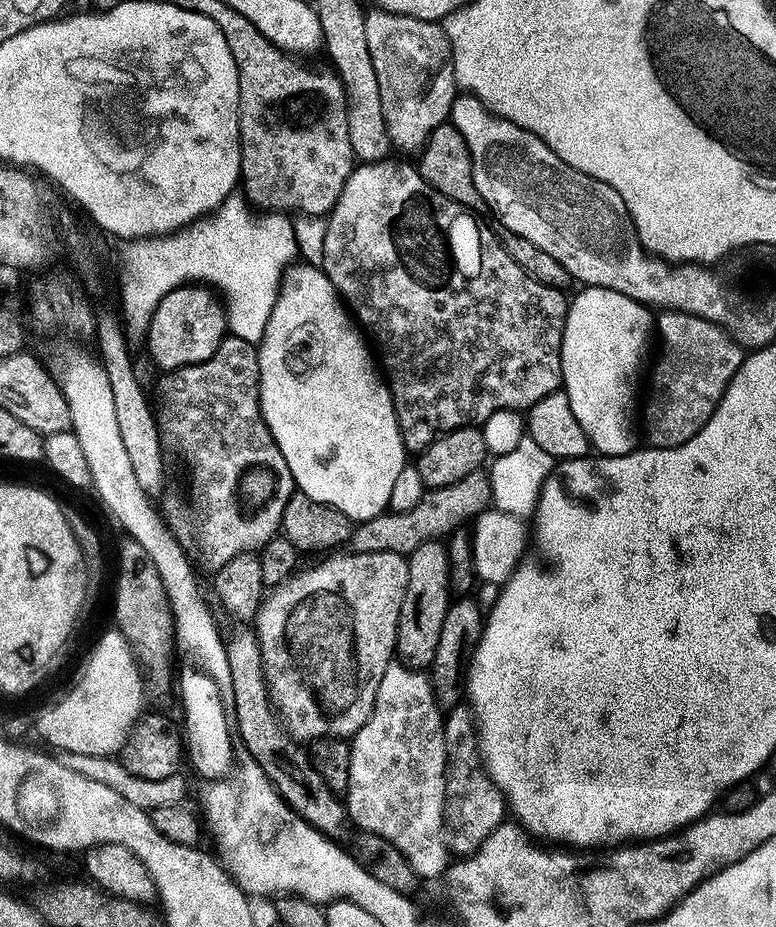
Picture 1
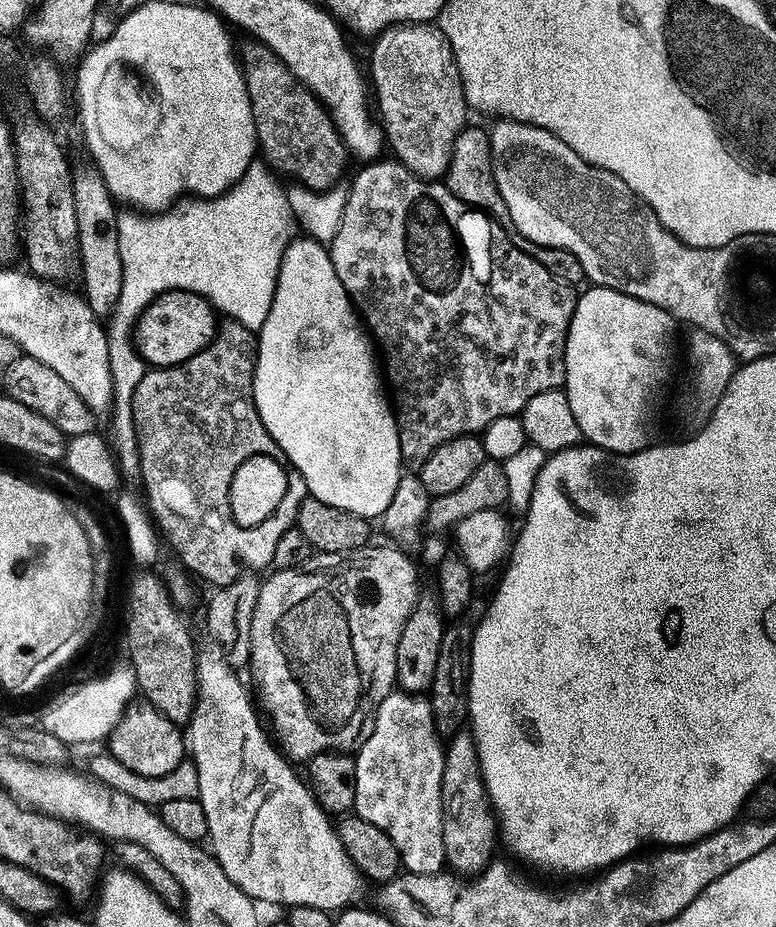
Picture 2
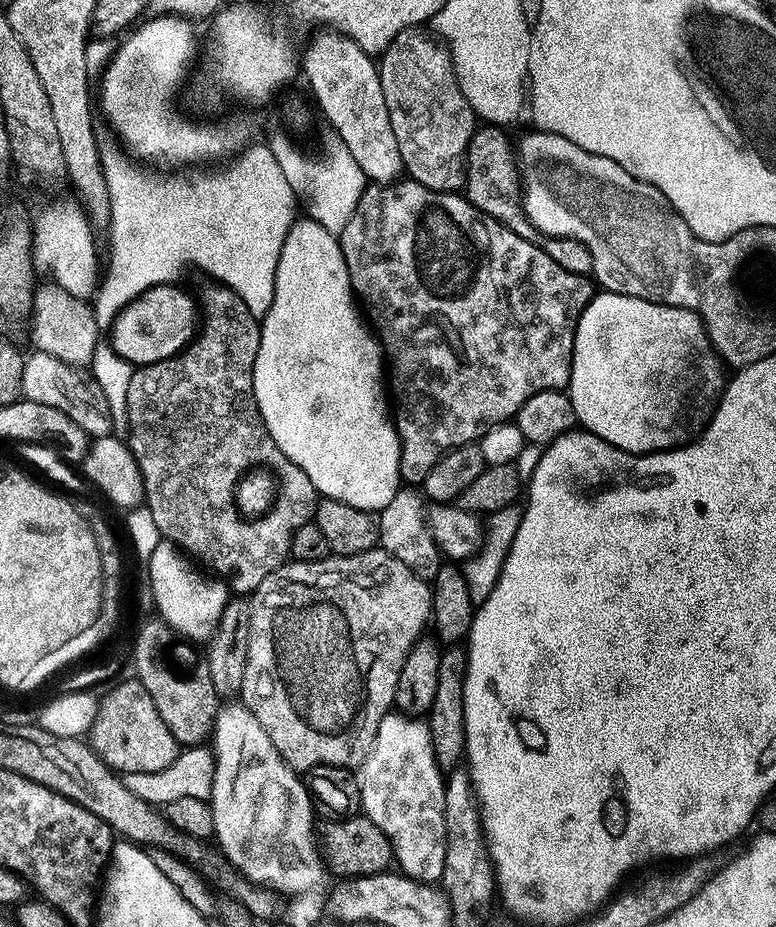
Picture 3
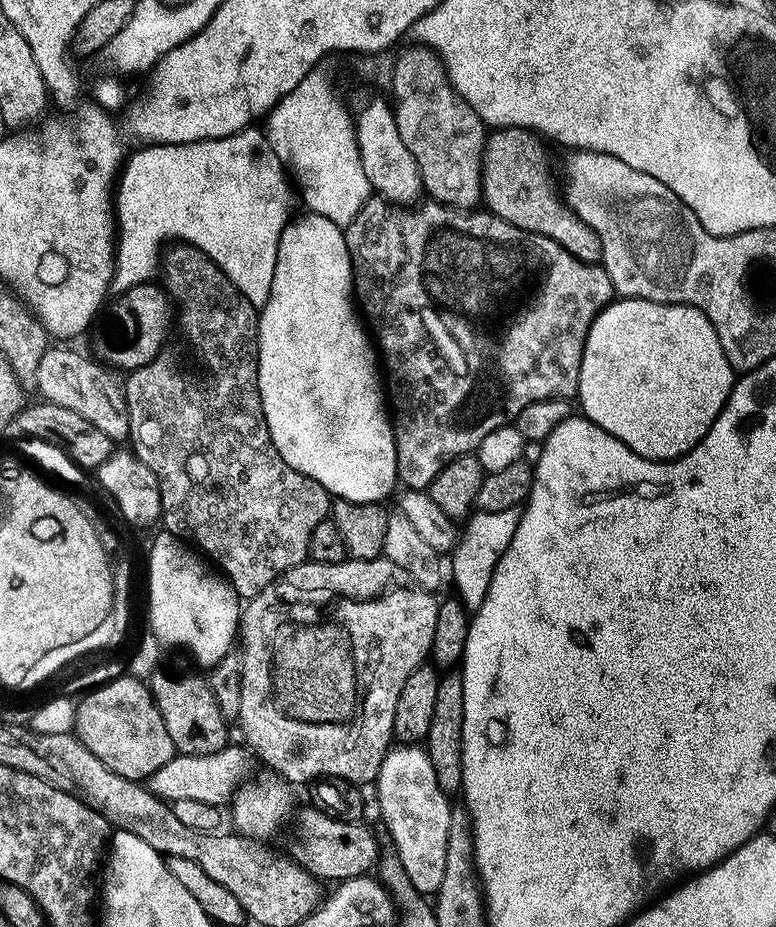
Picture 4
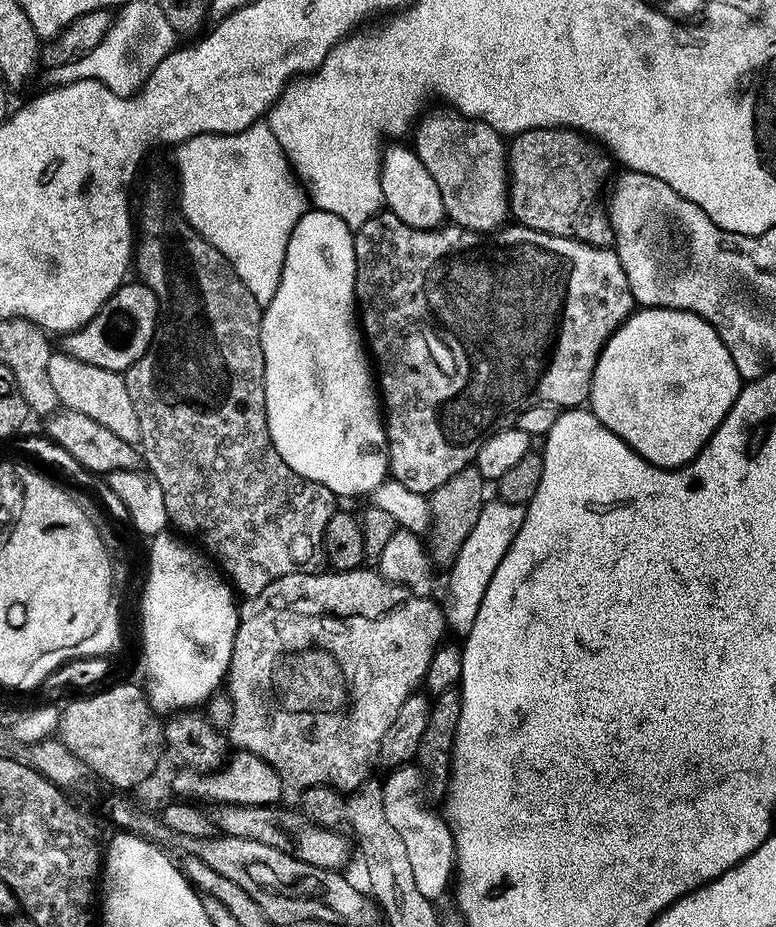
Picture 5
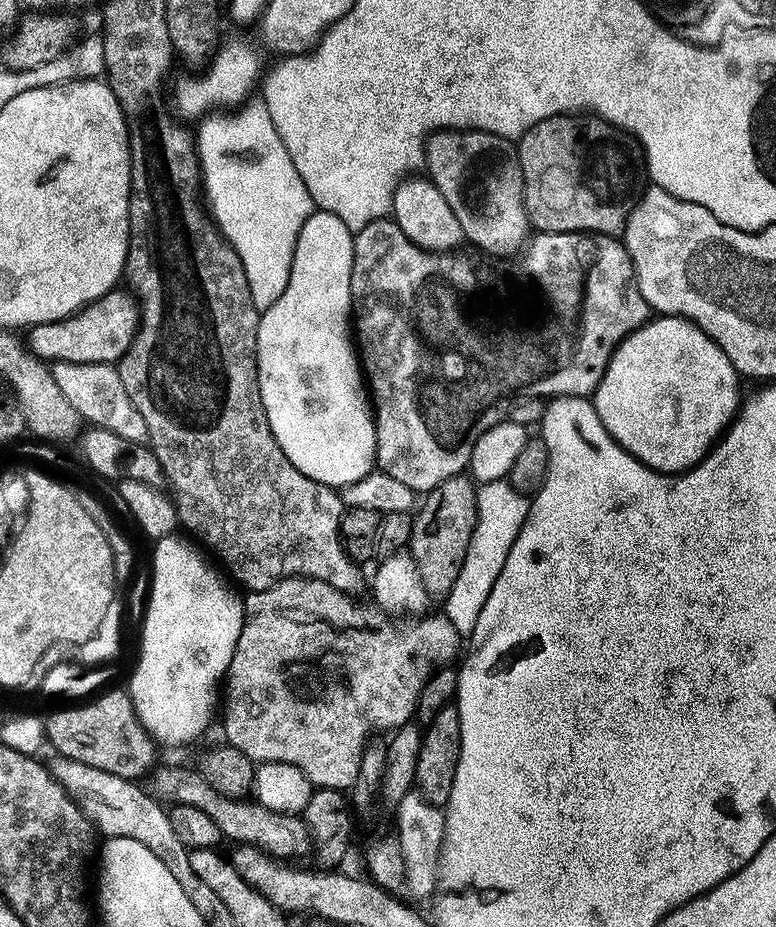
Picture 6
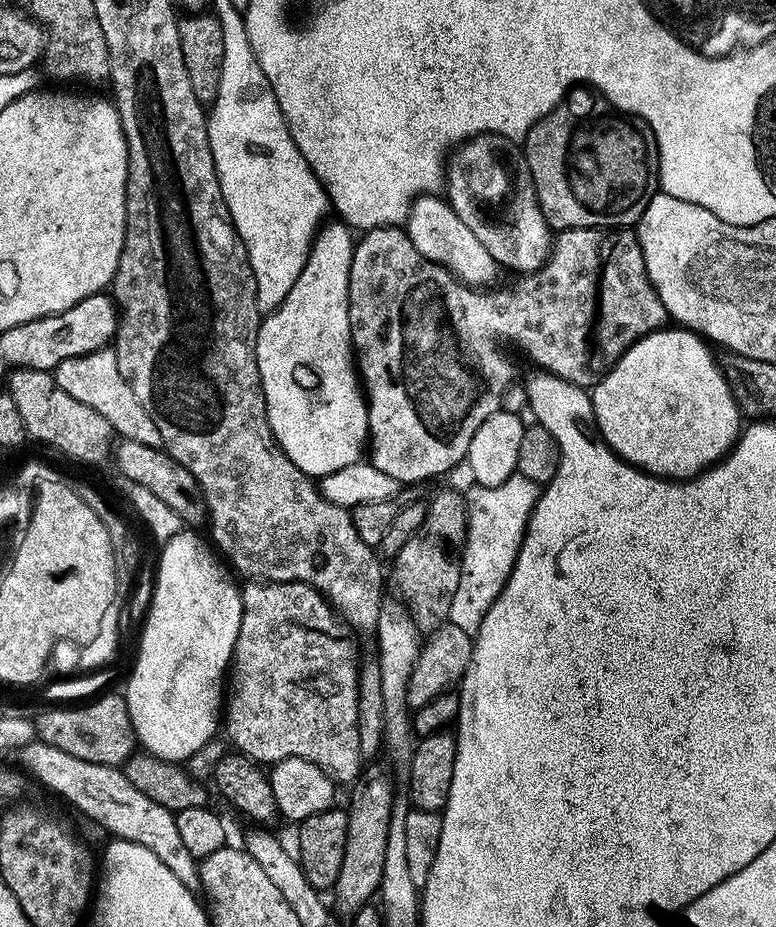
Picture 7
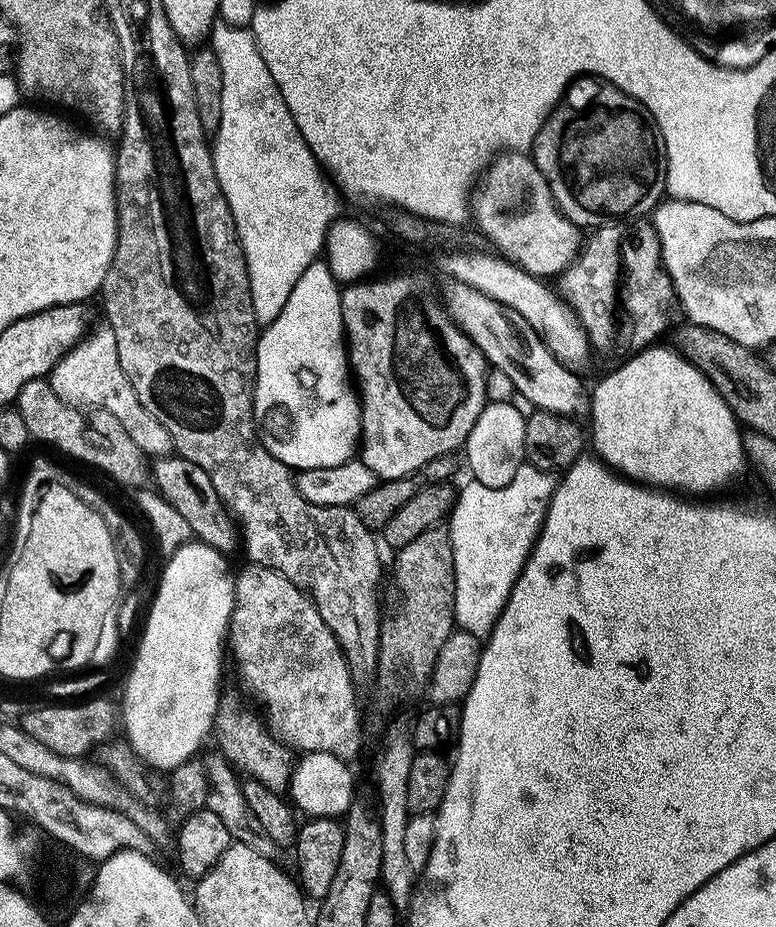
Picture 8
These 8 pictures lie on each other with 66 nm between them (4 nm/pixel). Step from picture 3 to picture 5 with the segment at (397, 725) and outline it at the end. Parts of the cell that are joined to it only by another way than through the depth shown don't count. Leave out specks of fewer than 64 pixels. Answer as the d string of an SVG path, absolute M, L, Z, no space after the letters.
M401 766L387 774L388 778L383 781L385 806L390 814L390 822L394 822L402 843L406 846L414 883L425 898L433 902L439 901L439 896L447 888L449 891L454 878L456 843L452 837L452 825L428 805L428 800L424 797L426 781L419 767Z

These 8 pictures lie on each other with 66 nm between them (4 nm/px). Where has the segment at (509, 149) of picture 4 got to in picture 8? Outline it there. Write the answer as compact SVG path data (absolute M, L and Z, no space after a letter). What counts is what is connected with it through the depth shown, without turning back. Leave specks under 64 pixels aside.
M577 78L572 81L570 88L573 93L592 92L592 100L584 96L581 100L569 99L557 104L546 118L542 130L538 130L530 149L532 160L538 170L542 170L561 214L568 219L569 225L576 227L577 224L587 230L595 230L613 222L624 222L629 218L647 217L665 199L668 186L666 142L657 119L647 114L632 116L632 97L626 96L621 88L614 87L606 80Z

